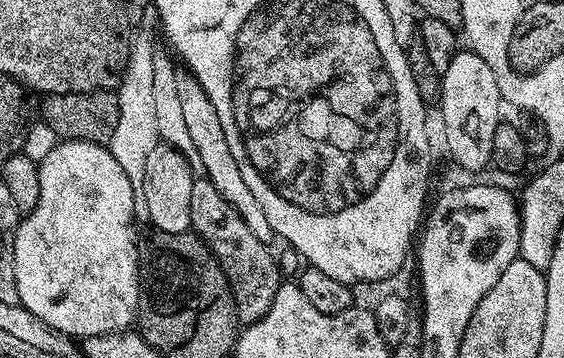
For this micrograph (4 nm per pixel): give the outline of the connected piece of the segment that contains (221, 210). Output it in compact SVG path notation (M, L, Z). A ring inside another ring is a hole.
M204 171L200 175L192 193L192 223L191 230L208 245L233 286L244 325L264 322L285 281L285 275L279 269L274 250L263 241L262 234L242 228L227 209L227 184L221 173Z

